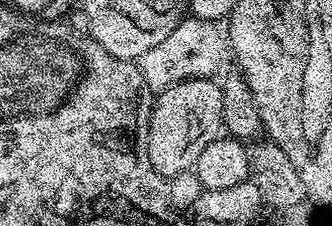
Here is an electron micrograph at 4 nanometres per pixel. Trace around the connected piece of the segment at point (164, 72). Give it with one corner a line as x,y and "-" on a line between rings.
187,16
152,50
141,56
139,67
144,74
146,87
155,94
160,94
179,81
210,79
221,66
227,56
227,40
224,33
212,20

